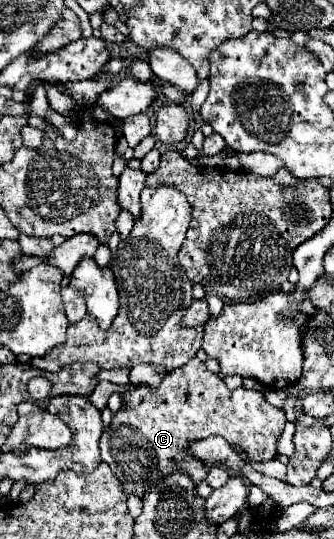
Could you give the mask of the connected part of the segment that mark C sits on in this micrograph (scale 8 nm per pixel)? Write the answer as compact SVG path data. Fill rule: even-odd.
M193 357L187 365L167 373L155 393L149 389L149 385L141 385L139 389L123 395L123 401L125 409L113 415L111 425L101 435L101 459L119 477L125 493L135 493L139 497L153 487L153 481L167 477L171 471L179 467L183 467L191 475L195 485L201 483L207 475L207 469L203 469L203 461L185 453L185 447L189 441L205 439L209 435L225 437L229 443L241 447L253 461L273 459L277 455L277 441L287 421L285 411L269 405L261 391L251 391L245 387L229 389L221 375L215 375L209 369L205 369L205 363L197 357Z

